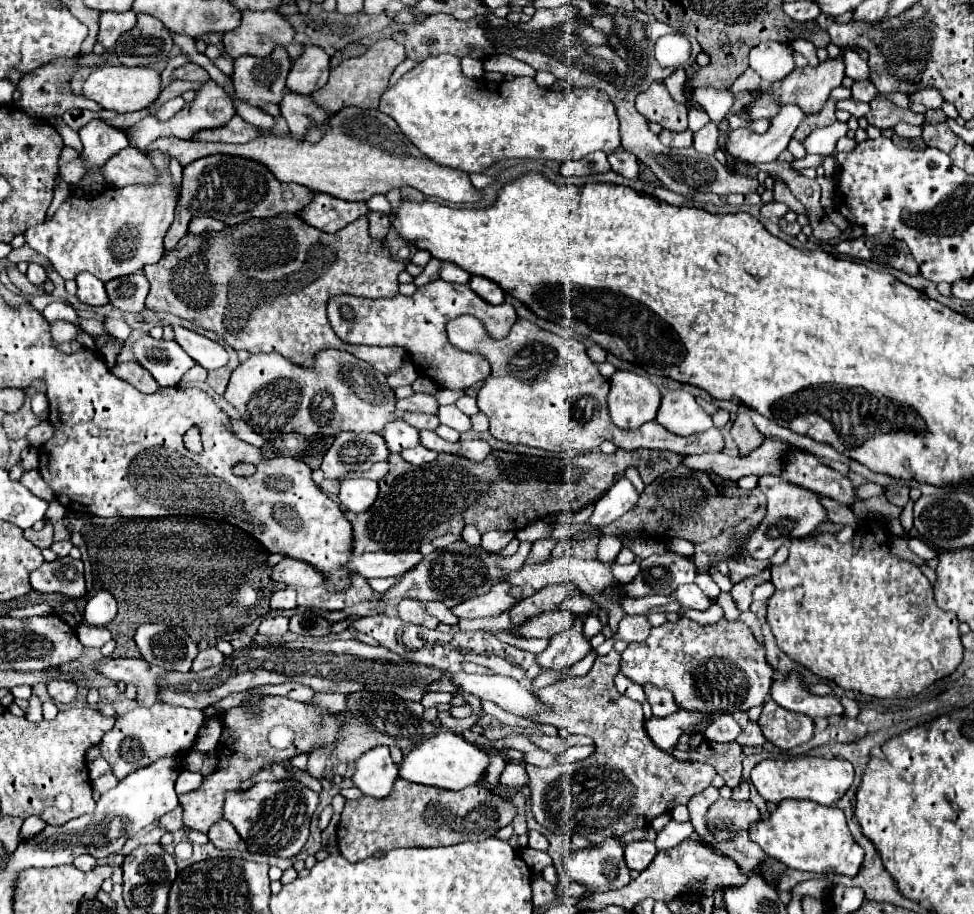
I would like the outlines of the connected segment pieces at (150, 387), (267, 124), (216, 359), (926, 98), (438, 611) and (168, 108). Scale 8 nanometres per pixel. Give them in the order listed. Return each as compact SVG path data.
M137 362L115 364L115 366L111 368L111 372L113 372L117 378L133 384L133 386L135 386L137 390L141 390L143 394L153 394L153 392L159 390L157 382L153 382L153 376L151 376L141 364L137 364Z
M233 100L233 102L235 102L235 110L237 110L237 114L239 114L245 122L249 122L249 124L253 124L253 126L265 130L265 132L271 132L271 130L273 130L273 126L275 126L275 118L273 118L271 114L261 112L261 108L249 106L249 104L245 104L245 102L237 102L237 100Z
M173 326L173 330L175 330L175 340L179 342L179 346L183 346L183 350L189 352L189 356L193 356L193 360L205 370L217 370L229 362L229 354L219 342L213 342L181 326Z
M925 88L925 90L913 92L913 94L909 94L909 100L911 100L911 102L919 102L919 104L923 104L923 106L929 108L929 110L941 108L941 104L943 104L941 92L939 92L937 88Z
M425 602L425 608L443 624L451 624L451 626L459 624L459 618L443 602Z
M179 96L179 98L173 98L173 100L165 102L165 104L155 112L155 118L157 118L159 122L165 122L165 120L169 120L173 114L177 114L183 106L185 106L185 100L183 100L181 96Z

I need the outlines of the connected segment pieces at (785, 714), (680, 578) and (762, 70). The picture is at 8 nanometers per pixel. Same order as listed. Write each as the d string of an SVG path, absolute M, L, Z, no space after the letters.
M767 700L759 716L759 726L765 738L781 750L791 750L811 740L813 720L803 714L783 710L773 700Z
M675 552L655 554L641 562L641 572L631 584L623 586L629 598L641 598L649 594L671 594L681 584L693 582L697 568L691 558Z
M761 42L749 52L749 66L767 82L783 80L795 68L793 48L783 42Z

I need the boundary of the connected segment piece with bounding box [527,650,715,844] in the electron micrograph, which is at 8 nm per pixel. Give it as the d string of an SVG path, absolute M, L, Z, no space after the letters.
M611 650L607 656L597 656L593 668L585 676L563 680L535 692L537 698L547 706L545 714L541 712L537 718L533 718L535 722L575 730L575 734L591 736L597 744L595 752L589 758L573 764L555 764L547 768L527 766L531 788L531 812L535 820L553 834L581 834L591 842L601 844L609 836L621 836L633 828L647 828L653 818L671 812L679 804L687 804L693 794L705 790L715 778L713 766L695 760L677 760L671 752L665 752L653 744L649 734L645 734L641 704L619 694L613 684L613 678L619 674L619 660L619 652Z

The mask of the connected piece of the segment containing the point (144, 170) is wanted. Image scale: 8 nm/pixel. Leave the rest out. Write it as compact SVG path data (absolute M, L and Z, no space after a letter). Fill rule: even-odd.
M125 148L113 156L101 172L107 186L129 186L129 184L153 184L157 182L157 170L153 162L137 148Z

